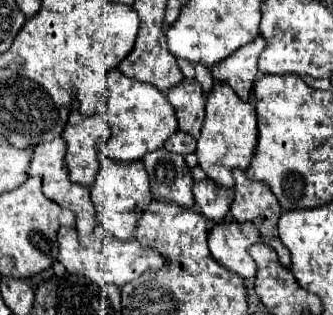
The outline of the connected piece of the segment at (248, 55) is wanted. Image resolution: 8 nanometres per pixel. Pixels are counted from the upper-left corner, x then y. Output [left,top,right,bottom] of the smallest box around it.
[211,37,265,101]

